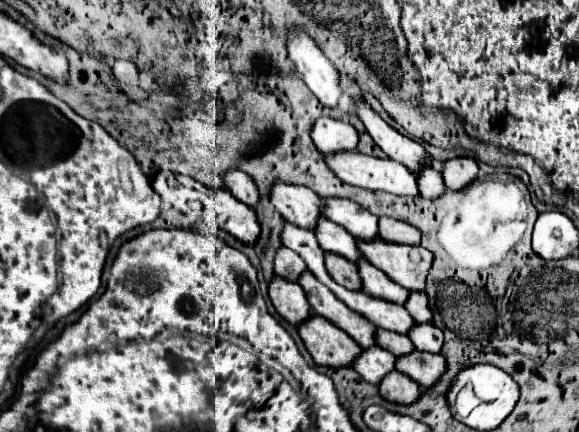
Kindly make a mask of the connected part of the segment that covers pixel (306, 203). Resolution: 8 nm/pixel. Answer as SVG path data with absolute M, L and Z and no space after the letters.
M277 183L271 189L271 203L285 221L313 231L323 215L323 199L307 187Z

